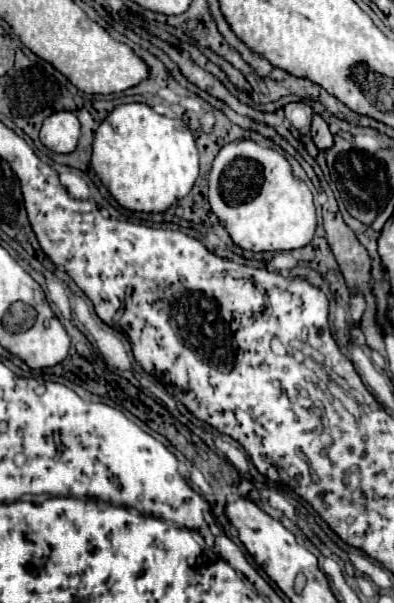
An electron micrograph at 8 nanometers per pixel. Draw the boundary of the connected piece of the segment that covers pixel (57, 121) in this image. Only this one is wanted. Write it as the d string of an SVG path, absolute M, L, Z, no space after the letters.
M55 112L41 126L41 142L57 152L69 154L77 148L79 120L73 112Z

